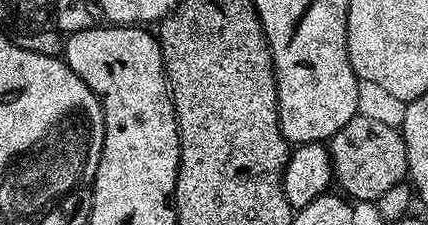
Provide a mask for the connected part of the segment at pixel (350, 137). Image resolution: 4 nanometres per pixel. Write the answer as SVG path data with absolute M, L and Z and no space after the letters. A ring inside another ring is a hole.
M352 117L335 136L329 138L327 148L336 184L341 184L340 192L354 202L376 203L391 187L406 180L409 164L405 140L394 126L392 129L377 117Z

